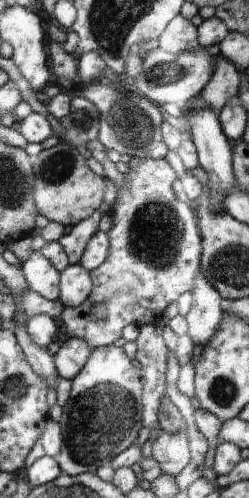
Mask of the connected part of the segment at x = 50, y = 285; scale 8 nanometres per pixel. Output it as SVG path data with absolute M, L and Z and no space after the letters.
M32 250L29 259L19 267L30 289L49 300L59 299L60 272L39 253L39 250Z

